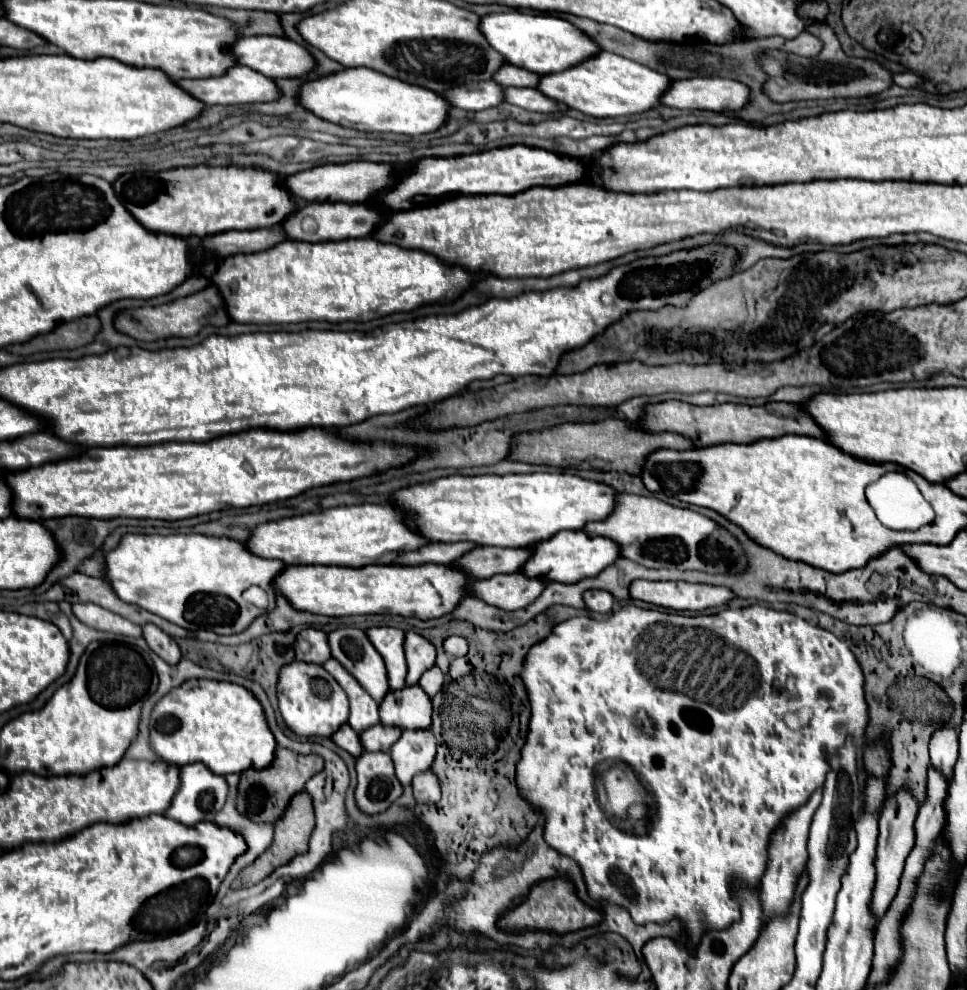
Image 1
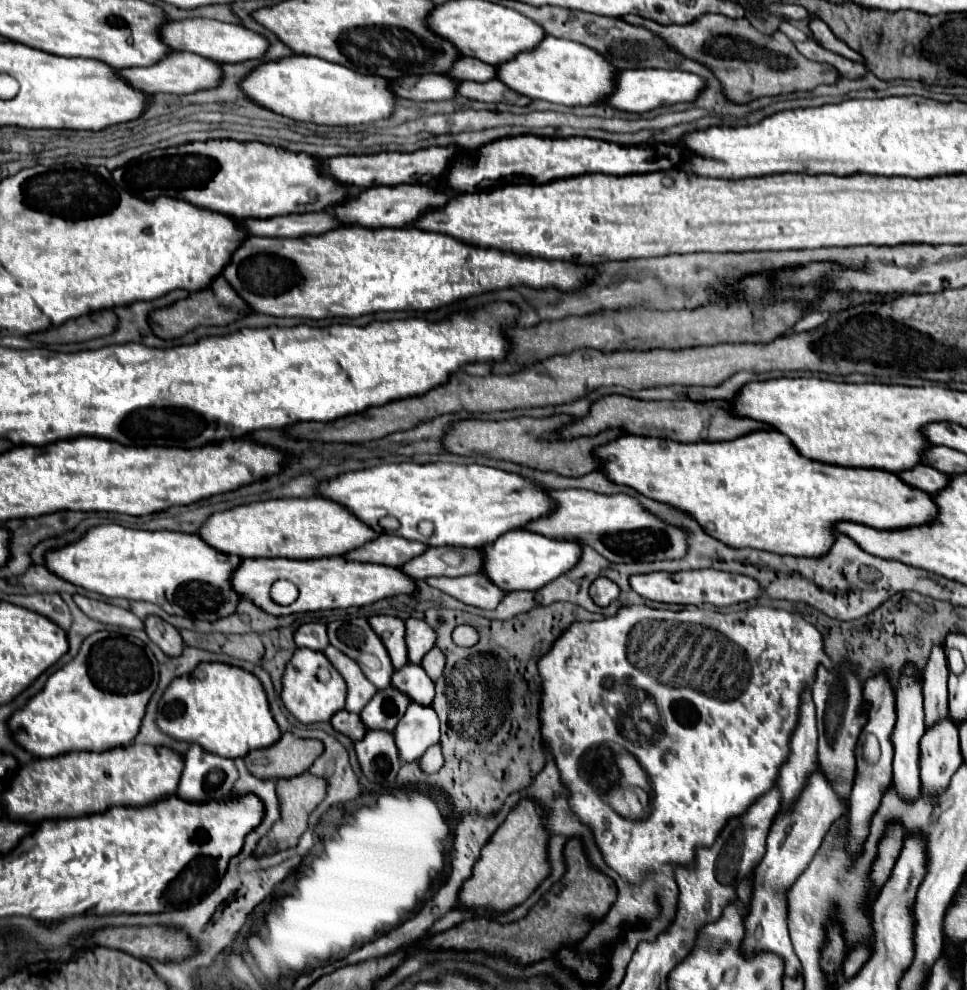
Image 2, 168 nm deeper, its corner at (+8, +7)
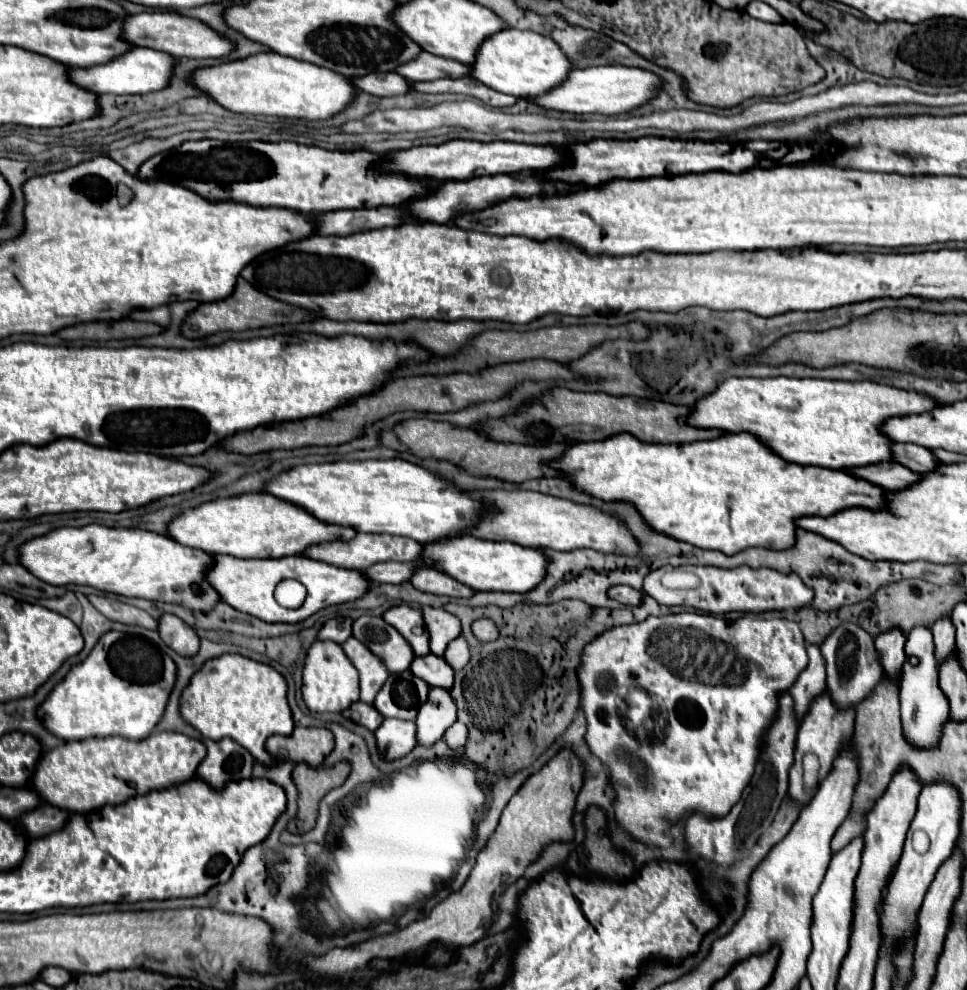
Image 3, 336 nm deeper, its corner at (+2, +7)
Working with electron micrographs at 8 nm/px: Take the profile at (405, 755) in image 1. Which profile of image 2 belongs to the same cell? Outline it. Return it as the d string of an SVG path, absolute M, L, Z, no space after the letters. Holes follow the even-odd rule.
M410 703L404 717L398 721L394 729L394 741L400 753L402 763L412 763L422 753L438 743L440 739L440 721L432 707L422 707L418 703Z

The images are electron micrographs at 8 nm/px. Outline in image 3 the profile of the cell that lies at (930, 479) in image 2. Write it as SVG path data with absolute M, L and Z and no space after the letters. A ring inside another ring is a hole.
M882 461L866 467L850 467L844 471L858 479L872 481L872 485L882 487L886 491L900 491L920 479L918 473L912 473L910 469L904 469L902 465L896 465L892 461Z

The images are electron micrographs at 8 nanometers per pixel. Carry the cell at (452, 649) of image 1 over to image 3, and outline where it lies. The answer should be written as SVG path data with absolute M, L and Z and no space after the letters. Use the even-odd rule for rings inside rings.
M478 619L478 621L474 621L472 631L474 631L474 635L476 635L482 643L494 641L494 639L498 637L498 627L496 627L490 619Z

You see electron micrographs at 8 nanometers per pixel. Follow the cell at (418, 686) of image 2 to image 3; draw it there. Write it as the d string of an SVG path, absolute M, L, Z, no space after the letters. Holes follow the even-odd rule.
M428 653L424 657L414 657L412 661L412 673L416 677L424 677L428 685L444 685L444 689L452 687L454 681L454 669L446 663L444 657L436 657L434 653Z

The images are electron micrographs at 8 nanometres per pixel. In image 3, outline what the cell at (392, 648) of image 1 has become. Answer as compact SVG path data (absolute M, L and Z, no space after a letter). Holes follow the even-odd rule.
M396 605L390 607L382 617L408 639L416 655L426 655L430 651L428 633L420 609L414 609L410 605Z

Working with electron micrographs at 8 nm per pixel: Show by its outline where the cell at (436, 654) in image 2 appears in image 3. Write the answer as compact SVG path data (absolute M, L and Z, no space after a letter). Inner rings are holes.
M460 635L460 637L454 639L452 643L448 643L446 653L444 653L444 659L446 659L456 671L460 671L460 669L470 661L470 647L468 647L468 641Z

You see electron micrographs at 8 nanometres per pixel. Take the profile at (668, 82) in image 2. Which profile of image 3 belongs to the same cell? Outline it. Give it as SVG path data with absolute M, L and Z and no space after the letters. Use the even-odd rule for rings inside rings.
M608 65L608 67L592 67L592 69L572 69L558 87L528 99L548 111L620 115L646 103L650 97L656 95L658 87L660 87L660 79L654 73L622 67L622 65Z

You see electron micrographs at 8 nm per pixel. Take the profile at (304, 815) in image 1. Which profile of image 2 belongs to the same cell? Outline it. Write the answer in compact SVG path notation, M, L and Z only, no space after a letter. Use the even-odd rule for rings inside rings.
M302 773L294 779L282 779L276 781L276 793L278 793L278 803L280 803L280 819L274 823L272 829L276 829L274 833L268 833L266 839L262 839L256 847L256 857L262 857L266 851L274 851L274 841L278 841L278 851L282 849L290 849L296 847L302 833L308 827L308 815L316 809L316 805L324 799L326 795L326 783L320 781L320 777L310 777L308 773Z

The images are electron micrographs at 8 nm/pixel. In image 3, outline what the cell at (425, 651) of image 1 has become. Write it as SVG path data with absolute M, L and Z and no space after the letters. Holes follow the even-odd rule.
M422 607L422 615L426 629L430 633L430 651L442 655L446 645L460 635L462 631L460 619L448 613L446 609L438 609L438 607Z

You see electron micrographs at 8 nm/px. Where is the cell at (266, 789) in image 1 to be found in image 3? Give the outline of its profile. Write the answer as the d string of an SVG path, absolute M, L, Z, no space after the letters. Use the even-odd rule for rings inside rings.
M296 727L288 737L268 737L266 749L280 761L306 761L308 765L322 765L334 749L334 735L328 729Z

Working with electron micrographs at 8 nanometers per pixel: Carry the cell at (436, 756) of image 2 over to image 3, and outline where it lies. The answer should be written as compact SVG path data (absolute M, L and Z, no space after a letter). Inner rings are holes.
M456 721L446 733L444 733L444 739L448 743L450 749L456 749L456 747L464 747L466 741L468 741L468 729L464 723Z

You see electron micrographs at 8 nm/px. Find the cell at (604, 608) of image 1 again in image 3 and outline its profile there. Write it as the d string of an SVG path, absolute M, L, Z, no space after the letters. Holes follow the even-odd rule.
M616 585L610 589L608 593L612 599L616 599L618 603L622 605L628 605L628 607L638 607L642 603L642 591L636 591L628 585Z

